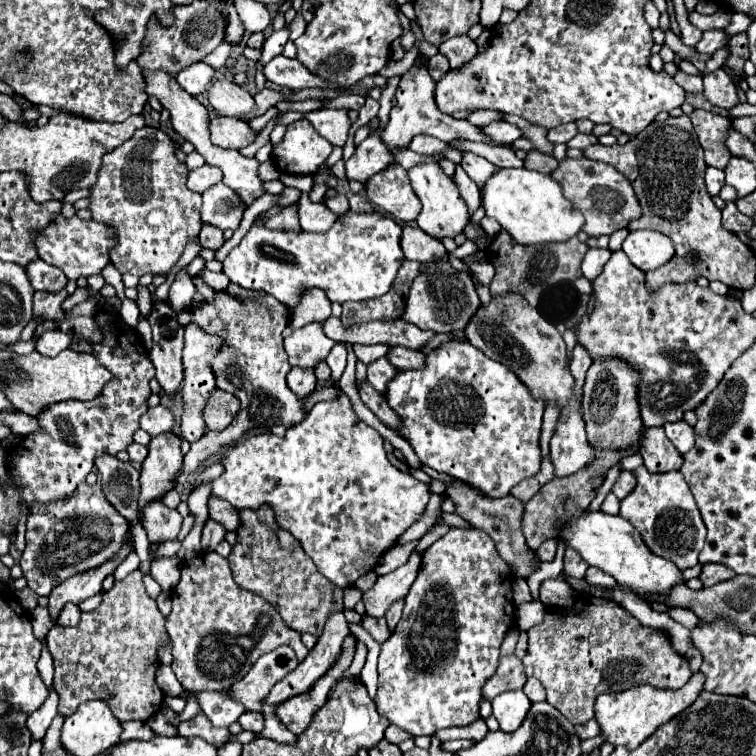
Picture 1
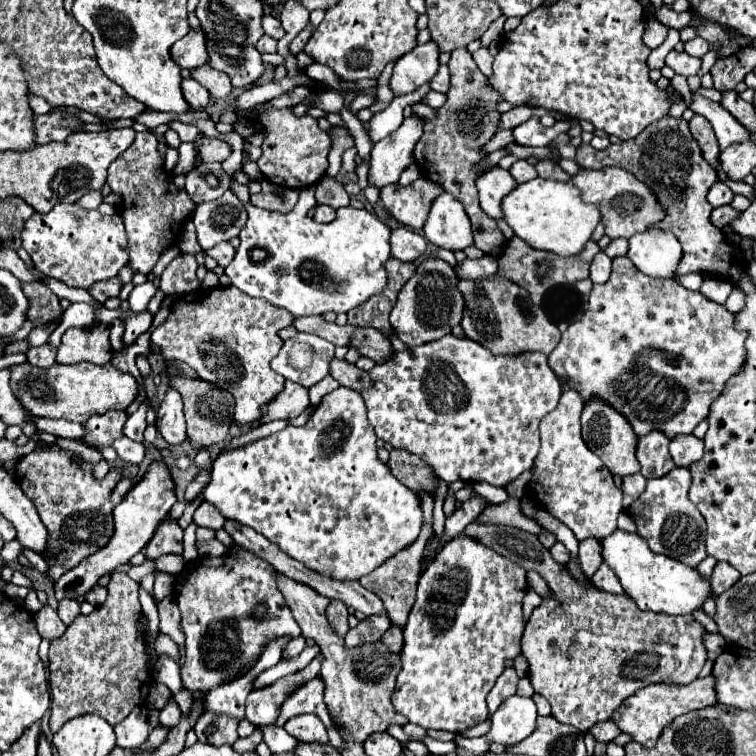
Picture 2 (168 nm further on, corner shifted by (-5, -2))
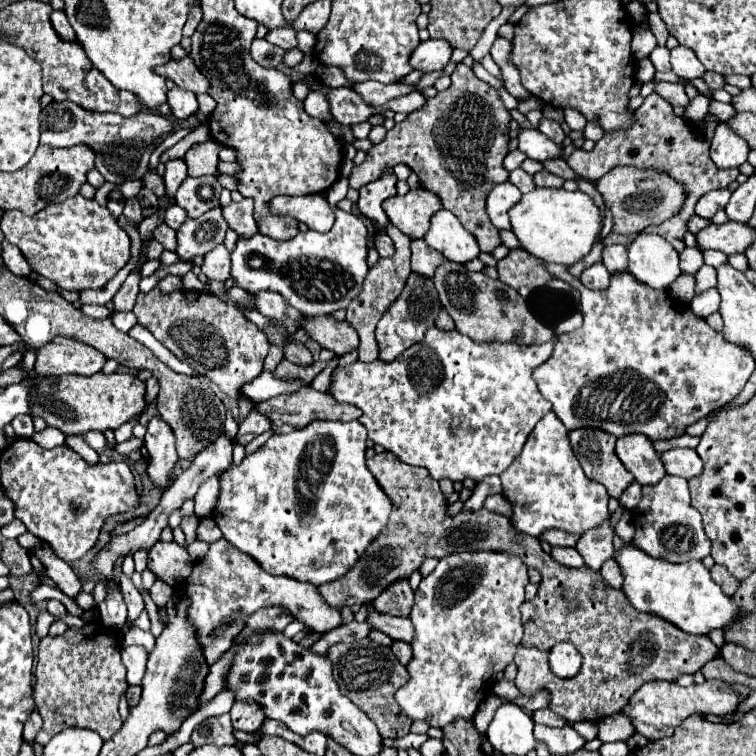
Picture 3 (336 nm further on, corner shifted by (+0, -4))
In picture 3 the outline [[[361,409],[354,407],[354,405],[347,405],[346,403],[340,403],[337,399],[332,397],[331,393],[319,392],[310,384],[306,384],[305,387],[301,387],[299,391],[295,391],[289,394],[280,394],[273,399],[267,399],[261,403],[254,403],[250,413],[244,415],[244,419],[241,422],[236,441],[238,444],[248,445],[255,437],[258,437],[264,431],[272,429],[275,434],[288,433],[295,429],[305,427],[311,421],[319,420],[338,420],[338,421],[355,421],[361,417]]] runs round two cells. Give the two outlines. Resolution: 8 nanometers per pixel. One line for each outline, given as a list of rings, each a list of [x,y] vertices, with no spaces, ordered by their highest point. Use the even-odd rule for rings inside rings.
[[[306,384],[305,387],[301,387],[299,391],[295,391],[289,394],[280,394],[273,399],[267,399],[261,403],[254,403],[261,413],[268,414],[272,421],[271,429],[275,434],[288,433],[295,429],[305,427],[311,421],[319,420],[338,420],[338,421],[355,421],[362,415],[361,409],[354,407],[354,405],[347,405],[346,403],[340,403],[337,399],[332,397],[331,393],[319,392],[310,384]]]
[[[254,405],[250,413],[244,415],[241,423],[235,440],[242,446],[248,445],[255,437],[258,437],[261,433],[268,431],[272,427],[272,421],[268,414],[261,413]]]

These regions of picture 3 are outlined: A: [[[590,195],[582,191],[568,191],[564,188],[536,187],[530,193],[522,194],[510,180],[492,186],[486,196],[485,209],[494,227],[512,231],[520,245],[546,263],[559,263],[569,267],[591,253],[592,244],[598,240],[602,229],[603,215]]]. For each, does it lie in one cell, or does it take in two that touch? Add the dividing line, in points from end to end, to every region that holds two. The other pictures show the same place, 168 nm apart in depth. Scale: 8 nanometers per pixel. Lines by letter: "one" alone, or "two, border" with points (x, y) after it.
A: two, border (523, 194), (507, 211), (511, 228)

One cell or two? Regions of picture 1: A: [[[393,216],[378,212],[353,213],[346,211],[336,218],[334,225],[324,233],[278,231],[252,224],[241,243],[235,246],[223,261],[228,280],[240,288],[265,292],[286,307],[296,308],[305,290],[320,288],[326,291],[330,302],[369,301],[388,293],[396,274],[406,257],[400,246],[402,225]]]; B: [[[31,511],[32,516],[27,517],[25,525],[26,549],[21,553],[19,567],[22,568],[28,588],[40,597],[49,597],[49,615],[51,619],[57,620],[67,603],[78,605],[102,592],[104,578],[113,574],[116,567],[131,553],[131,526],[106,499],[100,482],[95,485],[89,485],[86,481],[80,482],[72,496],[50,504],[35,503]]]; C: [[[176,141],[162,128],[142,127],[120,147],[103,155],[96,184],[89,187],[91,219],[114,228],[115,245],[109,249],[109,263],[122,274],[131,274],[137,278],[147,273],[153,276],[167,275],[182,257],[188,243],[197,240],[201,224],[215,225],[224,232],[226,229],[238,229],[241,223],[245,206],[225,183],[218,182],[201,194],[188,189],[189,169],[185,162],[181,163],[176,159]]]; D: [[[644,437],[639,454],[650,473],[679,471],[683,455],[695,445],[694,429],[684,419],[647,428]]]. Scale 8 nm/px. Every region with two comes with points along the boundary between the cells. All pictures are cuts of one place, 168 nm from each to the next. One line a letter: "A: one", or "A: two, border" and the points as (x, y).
A: one
B: two, border (129, 542), (127, 541), (114, 557), (98, 567), (62, 580), (49, 596)
C: two, border (201, 194), (199, 211), (201, 223)
D: two, border (663, 426), (665, 436), (682, 455)

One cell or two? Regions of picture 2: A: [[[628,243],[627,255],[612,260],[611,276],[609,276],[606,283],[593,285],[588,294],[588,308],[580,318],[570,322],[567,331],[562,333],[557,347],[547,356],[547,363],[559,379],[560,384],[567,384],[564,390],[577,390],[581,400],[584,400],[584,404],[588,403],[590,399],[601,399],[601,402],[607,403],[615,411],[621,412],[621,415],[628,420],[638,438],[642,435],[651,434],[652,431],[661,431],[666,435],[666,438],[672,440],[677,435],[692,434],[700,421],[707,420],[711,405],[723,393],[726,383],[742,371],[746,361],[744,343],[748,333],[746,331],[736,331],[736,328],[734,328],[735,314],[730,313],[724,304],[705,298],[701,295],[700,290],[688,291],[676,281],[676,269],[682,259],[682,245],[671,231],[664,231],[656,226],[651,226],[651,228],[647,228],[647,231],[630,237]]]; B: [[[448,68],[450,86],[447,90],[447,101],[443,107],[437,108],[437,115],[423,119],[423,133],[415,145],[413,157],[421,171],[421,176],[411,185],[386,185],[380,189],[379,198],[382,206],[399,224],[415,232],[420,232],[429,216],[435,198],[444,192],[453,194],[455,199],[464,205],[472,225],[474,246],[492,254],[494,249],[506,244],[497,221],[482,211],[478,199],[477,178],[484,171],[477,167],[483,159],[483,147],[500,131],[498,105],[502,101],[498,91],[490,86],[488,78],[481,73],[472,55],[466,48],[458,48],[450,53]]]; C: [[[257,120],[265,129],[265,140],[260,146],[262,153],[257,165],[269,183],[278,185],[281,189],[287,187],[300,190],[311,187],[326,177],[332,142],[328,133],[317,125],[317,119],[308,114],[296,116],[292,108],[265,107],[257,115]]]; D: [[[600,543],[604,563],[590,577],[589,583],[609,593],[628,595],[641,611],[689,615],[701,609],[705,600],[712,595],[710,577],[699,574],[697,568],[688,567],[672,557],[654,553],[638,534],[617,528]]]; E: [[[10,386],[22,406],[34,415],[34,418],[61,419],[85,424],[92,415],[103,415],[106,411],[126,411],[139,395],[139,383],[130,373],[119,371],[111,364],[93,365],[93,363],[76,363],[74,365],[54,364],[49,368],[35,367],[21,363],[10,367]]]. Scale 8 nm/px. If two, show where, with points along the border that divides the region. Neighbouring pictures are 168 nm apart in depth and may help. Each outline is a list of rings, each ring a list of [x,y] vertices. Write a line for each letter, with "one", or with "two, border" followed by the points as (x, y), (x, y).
A: two, border (625, 256), (636, 268), (648, 276), (675, 278)
B: two, border (422, 176), (436, 182), (444, 191)
C: one
D: two, border (604, 561), (616, 575), (624, 593)
E: one

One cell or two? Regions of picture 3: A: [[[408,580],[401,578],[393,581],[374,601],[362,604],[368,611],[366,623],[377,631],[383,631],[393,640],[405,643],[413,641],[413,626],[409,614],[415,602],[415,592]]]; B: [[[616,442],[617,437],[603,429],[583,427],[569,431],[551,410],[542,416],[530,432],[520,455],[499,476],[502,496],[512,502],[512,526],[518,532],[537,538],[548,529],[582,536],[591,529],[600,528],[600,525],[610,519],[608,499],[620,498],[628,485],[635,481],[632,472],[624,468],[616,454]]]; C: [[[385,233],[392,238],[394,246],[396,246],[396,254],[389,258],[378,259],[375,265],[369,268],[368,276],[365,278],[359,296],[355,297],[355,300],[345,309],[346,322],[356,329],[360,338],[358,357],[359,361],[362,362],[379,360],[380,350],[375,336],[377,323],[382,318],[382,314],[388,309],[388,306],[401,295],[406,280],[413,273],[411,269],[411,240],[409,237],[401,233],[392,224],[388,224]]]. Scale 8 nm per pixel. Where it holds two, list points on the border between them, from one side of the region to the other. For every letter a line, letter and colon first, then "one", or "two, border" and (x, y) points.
A: two, border (371, 602), (379, 612), (408, 617)
B: two, border (569, 431), (569, 444), (581, 469), (588, 477), (598, 481), (609, 497)
C: one

